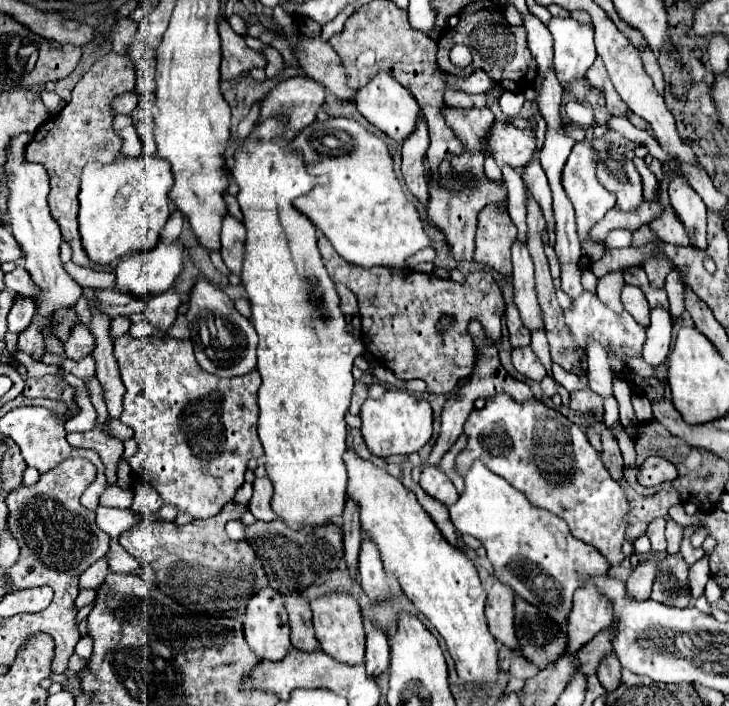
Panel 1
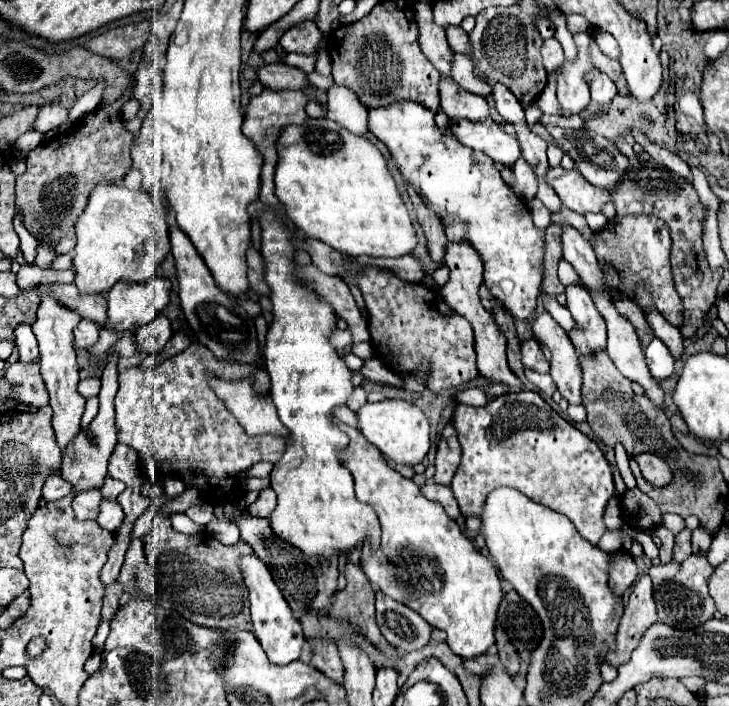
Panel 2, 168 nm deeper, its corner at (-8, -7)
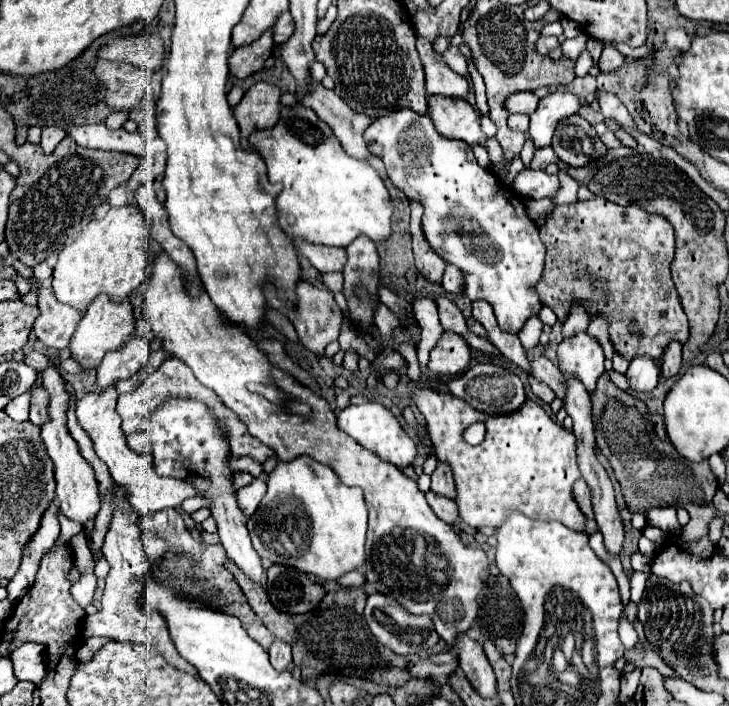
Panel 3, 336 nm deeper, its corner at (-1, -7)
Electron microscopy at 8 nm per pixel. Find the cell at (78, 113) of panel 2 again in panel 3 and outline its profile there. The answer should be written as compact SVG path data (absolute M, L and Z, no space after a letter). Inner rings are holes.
M49 126L41 132L41 148L45 154L51 154L55 150L55 146L65 138L65 132L57 126Z

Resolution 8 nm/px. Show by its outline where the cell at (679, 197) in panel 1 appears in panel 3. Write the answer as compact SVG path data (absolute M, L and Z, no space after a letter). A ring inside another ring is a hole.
M597 92L597 100L599 100L601 112L603 112L603 116L605 116L607 120L615 120L625 132L637 130L635 120L633 120L631 114L627 112L627 108L619 102L617 96L613 96L613 94L605 94L605 92Z

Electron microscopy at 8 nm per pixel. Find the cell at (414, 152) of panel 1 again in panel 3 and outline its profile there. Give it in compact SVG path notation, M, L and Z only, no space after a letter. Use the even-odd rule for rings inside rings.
M411 202L411 236L413 236L415 264L425 278L439 284L447 262L427 242L423 228L421 228L421 216L423 216L423 206L419 202Z

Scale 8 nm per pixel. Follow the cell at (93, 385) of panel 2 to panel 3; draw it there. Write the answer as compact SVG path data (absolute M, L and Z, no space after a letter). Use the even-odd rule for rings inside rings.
M109 386L101 392L87 392L81 400L77 400L77 420L79 420L79 426L93 440L97 456L109 466L111 478L129 488L129 504L133 506L137 516L145 516L149 512L157 512L163 508L181 506L181 502L187 498L199 498L197 488L189 488L189 482L157 476L153 468L153 456L149 454L139 456L129 450L125 436L121 436L121 418L115 412L115 404L117 404L115 386Z

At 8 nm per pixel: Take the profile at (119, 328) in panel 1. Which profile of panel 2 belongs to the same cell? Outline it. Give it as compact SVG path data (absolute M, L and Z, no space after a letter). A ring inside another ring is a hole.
M116 354L108 356L102 378L100 378L102 380L102 388L100 388L100 394L98 394L100 410L98 410L98 416L90 424L90 432L94 434L94 440L88 440L88 436L84 432L80 432L76 436L76 440L70 444L68 456L64 456L64 460L62 460L62 476L64 476L64 480L68 480L72 484L74 494L80 494L84 490L102 488L104 478L108 474L108 460L110 460L110 454L116 446L116 426L114 426L114 396L116 396L116 390L118 390L116 362L118 362Z

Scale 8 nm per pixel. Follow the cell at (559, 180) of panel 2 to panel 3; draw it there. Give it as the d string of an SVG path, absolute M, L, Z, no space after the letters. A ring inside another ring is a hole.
M521 170L515 180L513 180L513 188L521 194L521 196L529 196L529 198L553 198L561 184L557 176L549 176L543 170Z

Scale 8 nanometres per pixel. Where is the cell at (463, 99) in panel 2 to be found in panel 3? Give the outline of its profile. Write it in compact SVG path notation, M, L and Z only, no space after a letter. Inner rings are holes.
M417 38L417 52L421 58L421 64L425 68L425 80L427 80L427 94L435 96L449 96L449 98L463 98L467 100L469 96L469 84L463 76L455 74L445 66L441 54L437 54L429 40Z

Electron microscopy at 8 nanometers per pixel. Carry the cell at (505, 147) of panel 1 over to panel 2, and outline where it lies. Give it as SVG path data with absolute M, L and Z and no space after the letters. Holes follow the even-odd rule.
M452 118L452 134L470 148L486 152L494 162L514 166L520 158L520 144L514 136L502 132L502 126L488 120L460 120Z

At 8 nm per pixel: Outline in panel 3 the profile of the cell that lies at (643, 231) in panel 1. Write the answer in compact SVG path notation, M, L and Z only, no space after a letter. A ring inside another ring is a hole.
M595 198L587 202L577 202L573 206L557 206L553 214L547 216L545 224L539 226L543 244L547 246L543 278L537 282L535 290L541 298L541 304L549 306L557 318L563 322L565 312L569 312L569 296L581 288L585 276L585 256L581 248L587 248L587 296L593 304L593 316L605 314L611 320L611 340L617 352L633 360L641 354L653 354L661 358L665 346L671 340L685 344L689 338L687 316L681 308L679 294L671 282L669 264L675 254L673 226L659 214L649 214L639 206L619 206L605 198Z

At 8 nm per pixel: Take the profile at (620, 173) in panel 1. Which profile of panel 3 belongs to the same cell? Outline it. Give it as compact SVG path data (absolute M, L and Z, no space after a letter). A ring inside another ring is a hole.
M579 114L561 120L561 124L555 128L551 146L555 154L573 168L583 168L593 156L607 154L607 146L601 142L595 128Z

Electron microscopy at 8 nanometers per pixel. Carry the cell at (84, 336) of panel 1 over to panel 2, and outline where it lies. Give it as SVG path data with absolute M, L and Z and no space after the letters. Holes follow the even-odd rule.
M82 318L78 322L78 326L74 328L74 346L78 350L86 350L90 348L96 340L98 340L98 332L100 332L100 326L96 326L92 320L88 318Z

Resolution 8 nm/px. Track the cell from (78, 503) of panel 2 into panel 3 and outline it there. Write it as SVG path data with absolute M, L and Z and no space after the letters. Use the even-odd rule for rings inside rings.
M61 516L61 534L59 534L59 538L57 539L57 544L64 544L71 539L71 536L75 536L77 534L77 530L75 528L81 528L83 530L83 526L81 526L81 522L75 522L75 520L69 520L67 516Z

